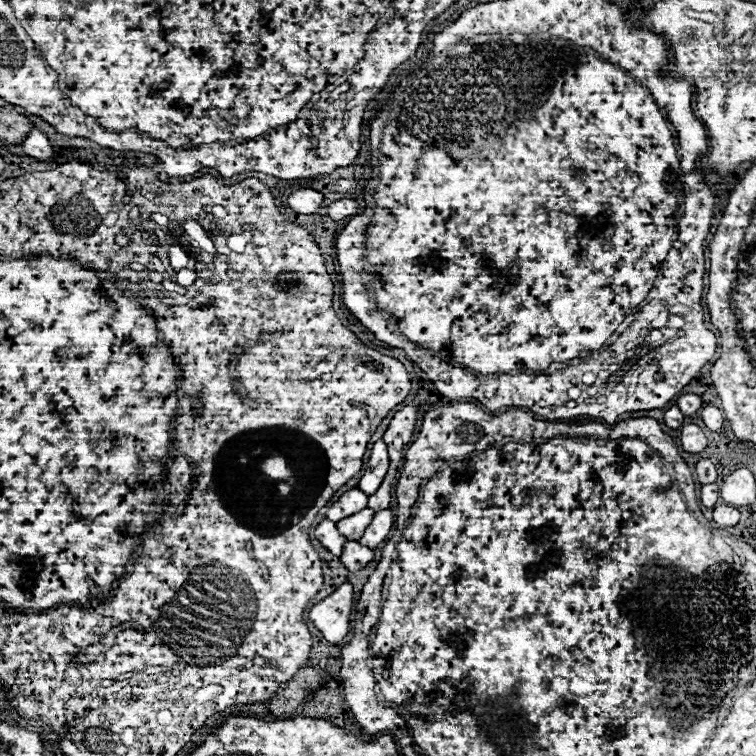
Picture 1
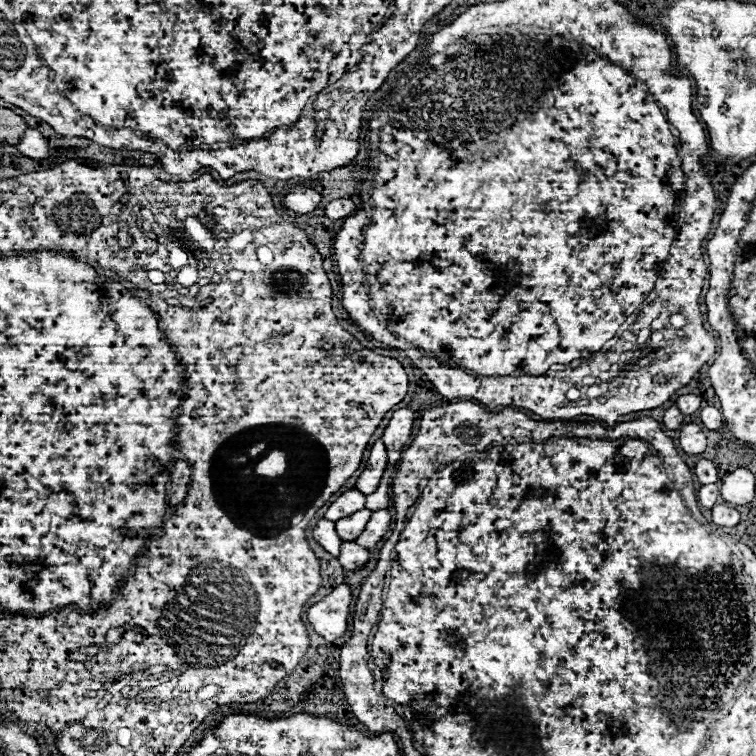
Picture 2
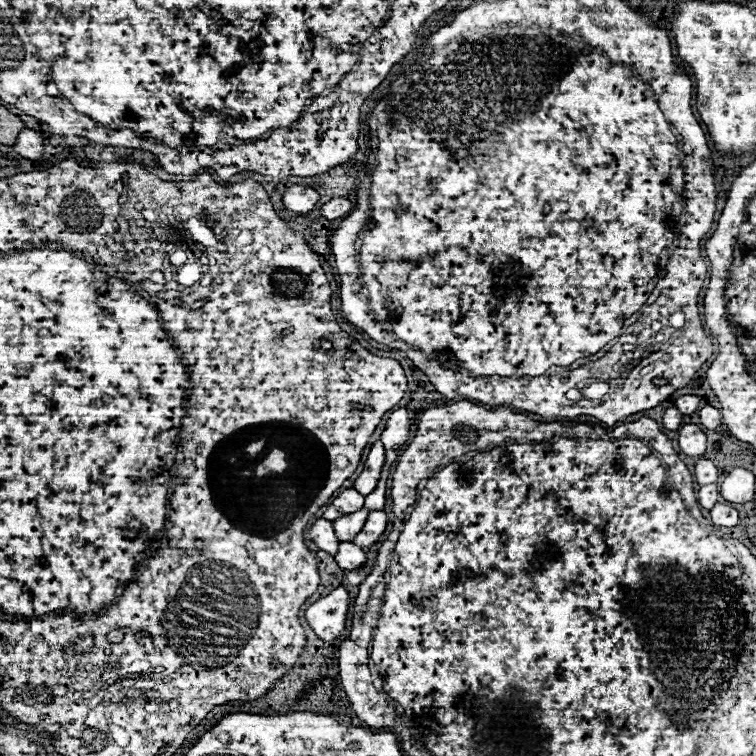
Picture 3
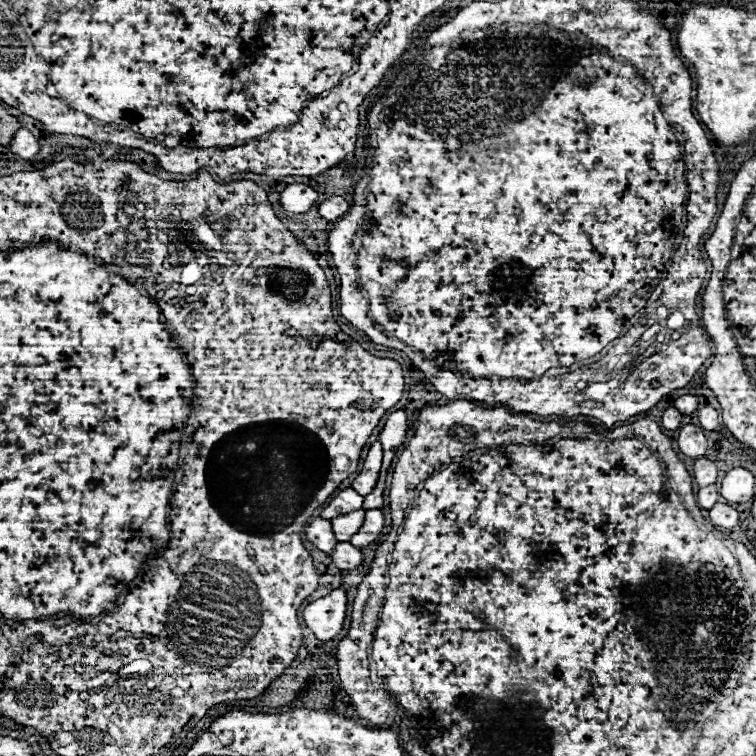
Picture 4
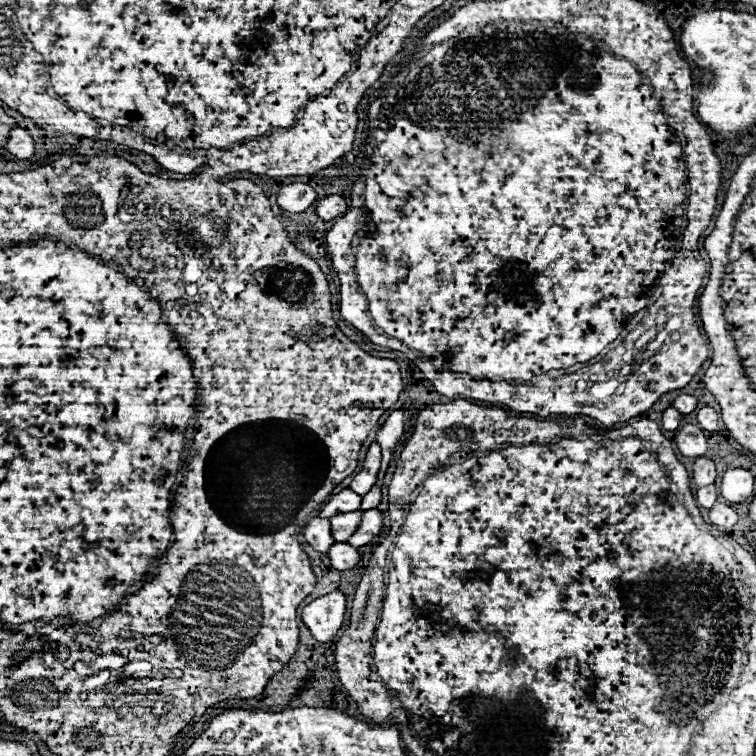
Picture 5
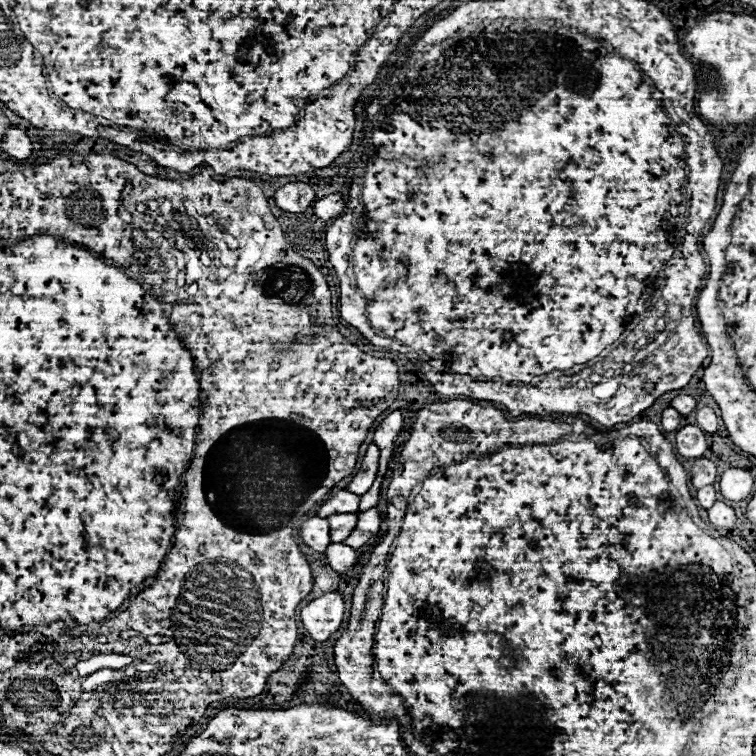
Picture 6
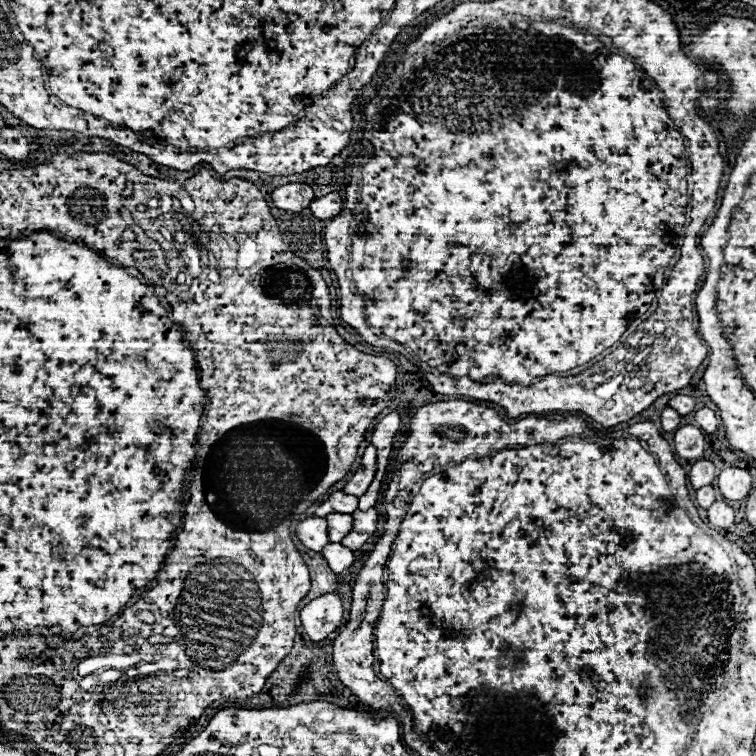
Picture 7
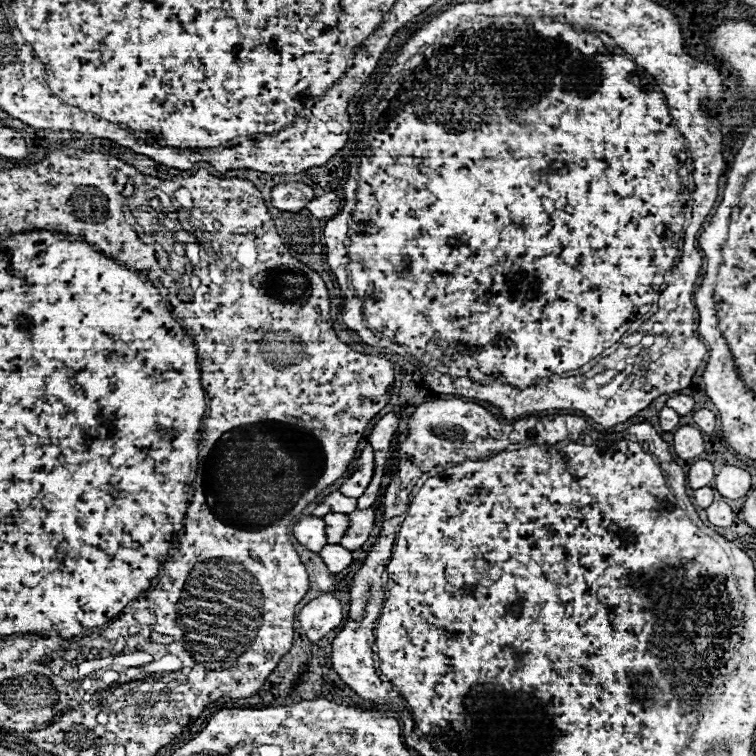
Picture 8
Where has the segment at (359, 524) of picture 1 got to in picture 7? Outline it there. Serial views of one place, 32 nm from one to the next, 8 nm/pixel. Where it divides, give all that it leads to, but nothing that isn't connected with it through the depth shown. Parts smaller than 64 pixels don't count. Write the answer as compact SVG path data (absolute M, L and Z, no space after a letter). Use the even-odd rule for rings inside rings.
M326 516L328 520L328 536L330 542L340 542L342 538L346 538L346 532L350 532L352 528L352 516Z

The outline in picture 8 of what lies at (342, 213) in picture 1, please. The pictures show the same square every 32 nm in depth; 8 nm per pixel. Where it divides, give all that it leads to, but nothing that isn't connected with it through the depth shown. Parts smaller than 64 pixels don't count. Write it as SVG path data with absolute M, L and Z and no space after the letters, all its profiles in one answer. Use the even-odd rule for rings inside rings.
M328 192L328 194L320 196L320 198L310 200L306 208L308 208L316 218L332 218L332 216L336 216L336 214L340 212L342 204L340 204L340 196L338 196L336 192Z

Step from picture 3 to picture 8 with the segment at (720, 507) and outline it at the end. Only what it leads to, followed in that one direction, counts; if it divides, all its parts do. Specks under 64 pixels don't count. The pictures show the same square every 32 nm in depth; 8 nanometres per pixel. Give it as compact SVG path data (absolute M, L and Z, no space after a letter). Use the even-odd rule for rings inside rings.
M714 502L710 504L710 508L706 508L706 512L708 512L708 522L718 528L728 528L734 522L734 512L726 502Z

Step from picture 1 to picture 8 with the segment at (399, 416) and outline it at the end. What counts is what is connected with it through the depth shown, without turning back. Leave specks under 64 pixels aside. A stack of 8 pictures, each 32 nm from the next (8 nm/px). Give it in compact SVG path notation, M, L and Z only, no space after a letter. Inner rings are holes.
M394 412L386 414L384 418L380 418L378 424L372 428L370 446L374 450L386 450L386 448L390 448L390 440L392 440L396 428L398 428L398 416Z

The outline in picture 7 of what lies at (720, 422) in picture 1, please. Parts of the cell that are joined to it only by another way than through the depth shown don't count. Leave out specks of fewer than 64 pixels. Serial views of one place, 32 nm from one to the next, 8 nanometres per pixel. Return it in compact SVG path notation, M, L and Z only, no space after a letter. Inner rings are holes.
M700 408L700 410L696 410L694 420L698 422L698 426L700 426L706 434L714 434L714 432L716 432L718 418L716 418L716 414L714 414L710 408Z

